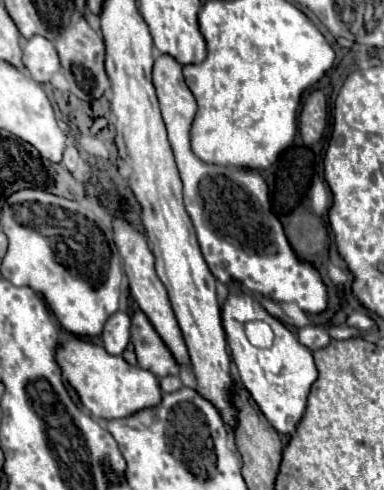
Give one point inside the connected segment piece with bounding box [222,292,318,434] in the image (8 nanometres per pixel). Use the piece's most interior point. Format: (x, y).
(279, 379)

